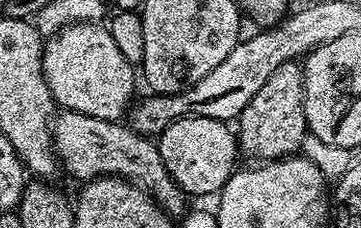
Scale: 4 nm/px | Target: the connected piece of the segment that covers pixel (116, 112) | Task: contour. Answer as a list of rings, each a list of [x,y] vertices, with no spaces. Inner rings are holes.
[[[75,22],[73,26],[63,26],[58,33],[51,35],[44,42],[42,72],[52,93],[53,103],[65,110],[82,112],[86,116],[98,116],[102,120],[115,122],[123,119],[126,111],[133,105],[132,89],[136,86],[136,78],[132,75],[135,74],[134,68],[128,63],[126,56],[118,52],[114,36],[110,36],[107,28],[95,22]]]

